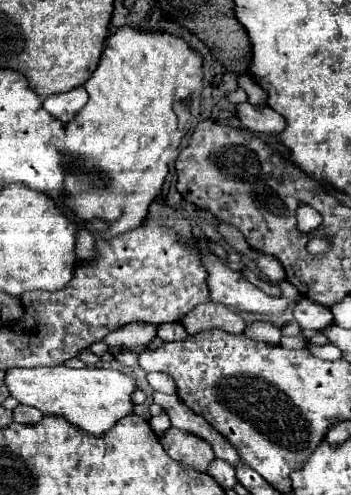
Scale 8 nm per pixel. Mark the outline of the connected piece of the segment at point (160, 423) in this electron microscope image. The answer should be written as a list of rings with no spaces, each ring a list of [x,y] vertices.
[[[162,411],[160,415],[152,417],[152,419],[150,419],[150,425],[152,425],[152,429],[154,429],[158,435],[162,435],[164,431],[170,429],[170,417],[168,417],[168,413]]]

